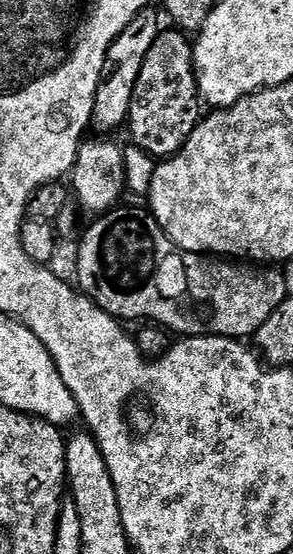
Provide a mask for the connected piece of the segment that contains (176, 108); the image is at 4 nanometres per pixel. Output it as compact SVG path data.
M161 30L154 45L150 45L150 53L146 53L142 61L142 73L138 73L126 120L126 131L132 134L133 141L156 161L176 155L202 115L202 100L196 90L196 71L192 68L193 44L185 32L171 30Z

